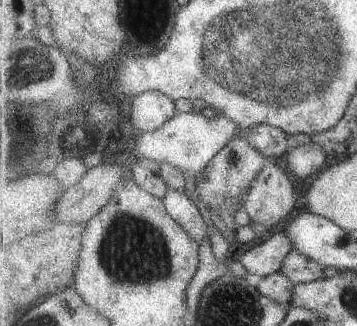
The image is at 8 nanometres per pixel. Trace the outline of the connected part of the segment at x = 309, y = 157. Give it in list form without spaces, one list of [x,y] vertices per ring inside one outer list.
[[[314,141],[292,148],[287,153],[289,171],[295,177],[302,179],[312,174],[317,175],[329,162],[330,157],[324,151],[324,147]]]

